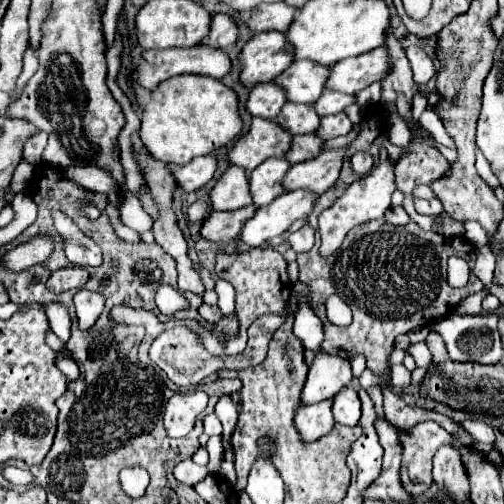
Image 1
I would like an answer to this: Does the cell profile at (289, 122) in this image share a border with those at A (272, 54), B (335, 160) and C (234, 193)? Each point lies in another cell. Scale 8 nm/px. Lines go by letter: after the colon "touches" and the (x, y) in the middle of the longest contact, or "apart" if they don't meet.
A: apart
B: apart
C: apart

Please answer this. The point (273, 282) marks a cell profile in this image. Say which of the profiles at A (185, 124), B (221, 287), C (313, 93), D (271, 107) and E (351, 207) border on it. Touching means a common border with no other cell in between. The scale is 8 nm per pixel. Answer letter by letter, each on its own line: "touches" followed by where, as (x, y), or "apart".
A: apart
B: touches (233, 288)
C: apart
D: apart
E: apart

